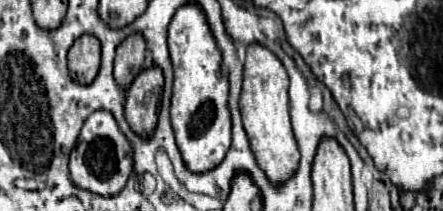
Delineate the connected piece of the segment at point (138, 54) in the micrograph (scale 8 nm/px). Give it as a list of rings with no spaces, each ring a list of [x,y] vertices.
[[[134,33],[126,37],[118,47],[116,47],[116,59],[114,59],[114,77],[116,81],[126,89],[134,77],[142,71],[144,67],[144,57],[146,55],[146,41],[140,33]]]

